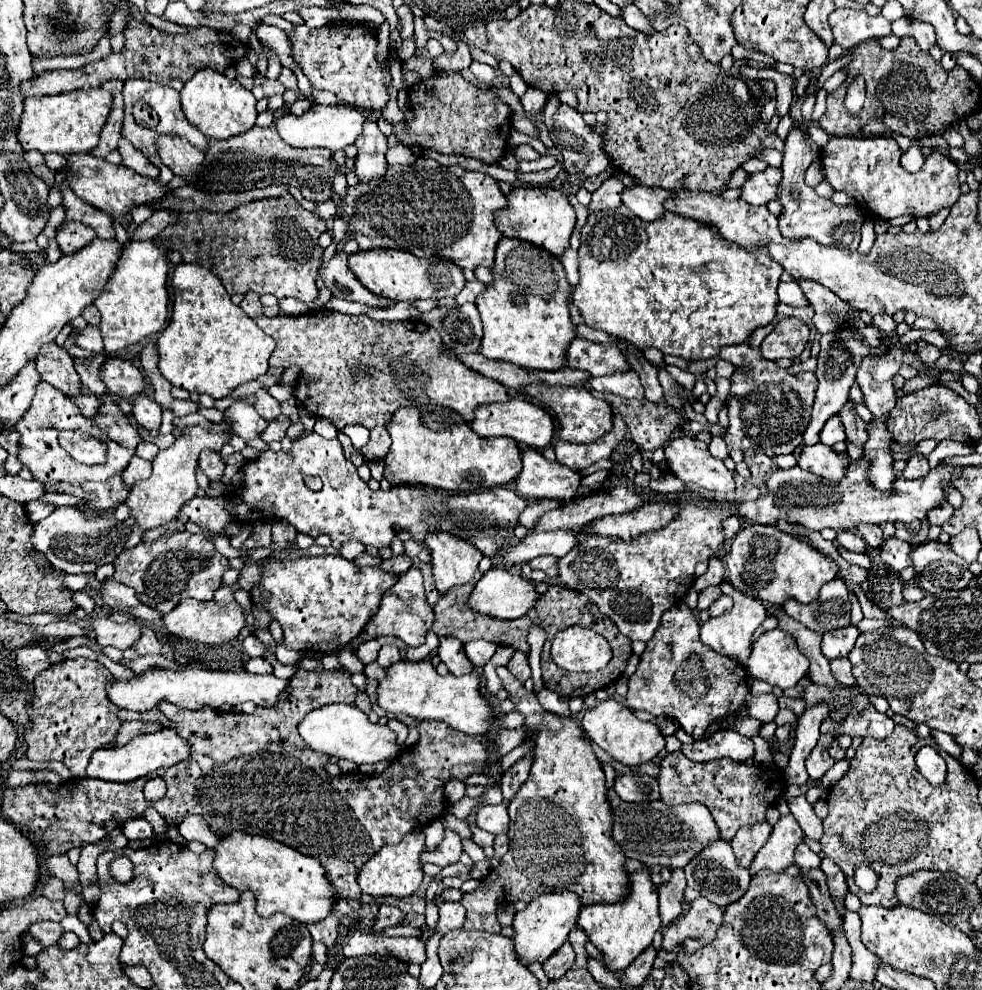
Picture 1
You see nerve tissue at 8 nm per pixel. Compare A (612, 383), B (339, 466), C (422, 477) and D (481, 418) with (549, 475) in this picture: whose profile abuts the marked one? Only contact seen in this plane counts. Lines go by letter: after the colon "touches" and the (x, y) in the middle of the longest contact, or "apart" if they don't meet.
A: apart
B: touches (519, 494)
C: touches (521, 466)
D: touches (534, 448)

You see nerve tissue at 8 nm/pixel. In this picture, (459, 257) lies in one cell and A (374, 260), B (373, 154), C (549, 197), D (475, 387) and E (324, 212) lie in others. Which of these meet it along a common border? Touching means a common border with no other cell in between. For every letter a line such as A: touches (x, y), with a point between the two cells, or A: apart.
A: touches (415, 254)
B: touches (376, 177)
C: touches (495, 211)
D: apart
E: touches (337, 207)

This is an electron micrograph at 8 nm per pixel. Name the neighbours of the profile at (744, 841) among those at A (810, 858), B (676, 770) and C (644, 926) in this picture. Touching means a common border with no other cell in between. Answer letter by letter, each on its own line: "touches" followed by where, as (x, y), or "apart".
A: apart
B: touches (745, 826)
C: apart

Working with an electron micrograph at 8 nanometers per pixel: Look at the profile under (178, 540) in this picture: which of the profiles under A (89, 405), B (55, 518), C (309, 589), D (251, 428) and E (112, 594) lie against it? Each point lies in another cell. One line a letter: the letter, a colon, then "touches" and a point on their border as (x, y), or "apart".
A: apart
B: touches (116, 557)
C: apart
D: apart
E: touches (136, 595)

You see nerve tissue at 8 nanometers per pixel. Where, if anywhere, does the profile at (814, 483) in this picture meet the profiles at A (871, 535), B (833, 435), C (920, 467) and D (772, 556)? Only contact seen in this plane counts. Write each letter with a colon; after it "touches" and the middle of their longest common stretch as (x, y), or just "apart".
A: touches (865, 523)
B: apart
C: touches (915, 479)
D: touches (761, 523)

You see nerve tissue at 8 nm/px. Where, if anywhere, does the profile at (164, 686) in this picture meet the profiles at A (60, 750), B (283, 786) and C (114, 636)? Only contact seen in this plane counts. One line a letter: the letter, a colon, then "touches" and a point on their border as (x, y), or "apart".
A: touches (108, 695)
B: touches (187, 708)
C: apart

